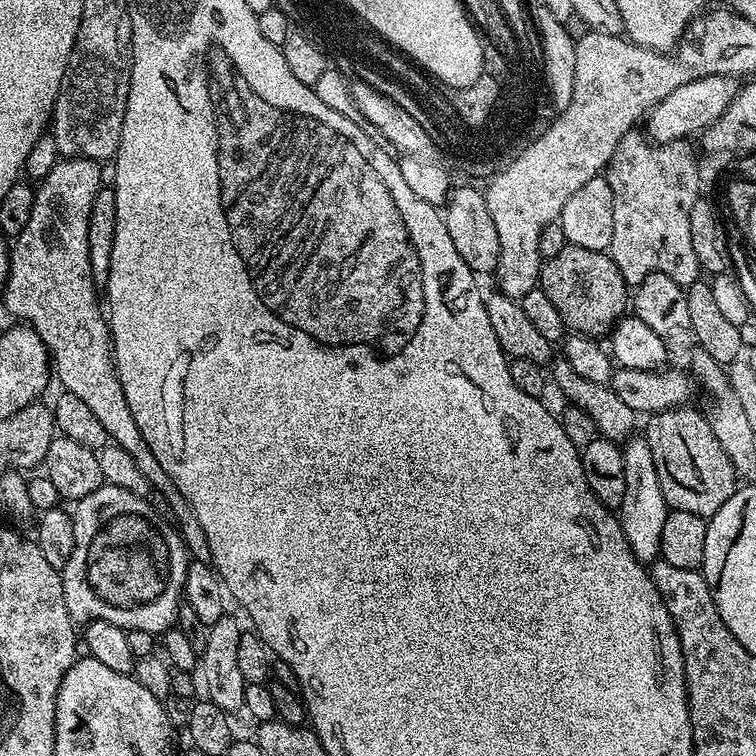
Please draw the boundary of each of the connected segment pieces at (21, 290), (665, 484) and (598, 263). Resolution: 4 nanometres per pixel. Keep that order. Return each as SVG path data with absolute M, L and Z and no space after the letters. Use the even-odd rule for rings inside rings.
M69 156L61 158L46 174L44 180L35 185L34 210L30 210L30 222L26 222L26 230L22 230L20 236L15 237L11 245L11 257L9 280L6 282L2 293L4 304L8 312L17 321L28 324L42 338L42 342L48 348L51 367L54 376L60 379L60 388L63 391L74 394L74 398L82 398L90 411L102 422L111 443L122 446L130 458L146 474L146 482L149 489L162 494L170 502L173 521L180 516L196 516L194 510L190 510L190 502L182 498L178 486L170 482L170 474L162 470L158 458L150 450L146 438L138 430L138 422L134 422L134 414L130 414L130 406L126 406L126 394L122 390L122 382L116 373L116 362L112 351L112 334L108 327L105 309L102 300L96 297L98 285L94 282L90 270L90 242L86 242L86 234L90 230L90 210L94 206L94 198L100 193L102 187L100 180L101 165L90 158L81 156Z
M692 406L671 408L665 412L655 413L648 424L646 439L650 446L650 454L654 454L654 470L658 470L658 486L662 486L662 498L666 498L669 509L673 512L698 514L711 518L731 496L738 487L738 477L726 450L714 438L714 430L710 426L707 415L702 411L695 412Z
M567 243L562 250L553 257L545 259L540 265L540 283L538 285L554 302L558 314L562 314L562 322L565 329L582 336L604 338L611 333L612 325L625 315L630 304L630 285L622 278L618 266L613 262L608 252L598 250L586 250L582 246L574 246Z

